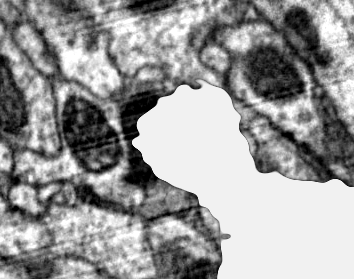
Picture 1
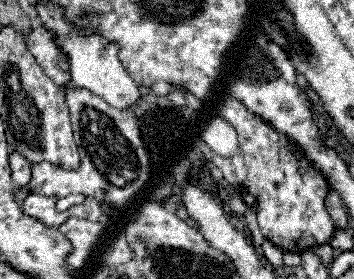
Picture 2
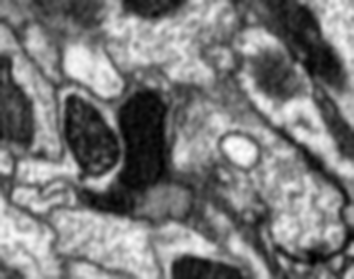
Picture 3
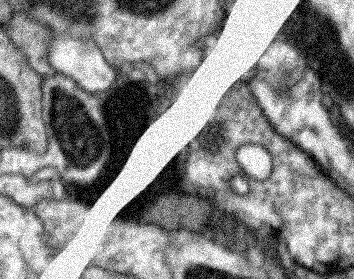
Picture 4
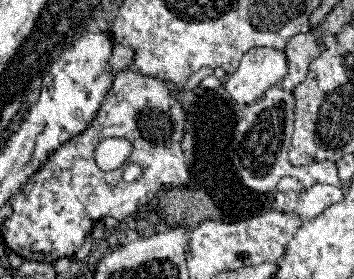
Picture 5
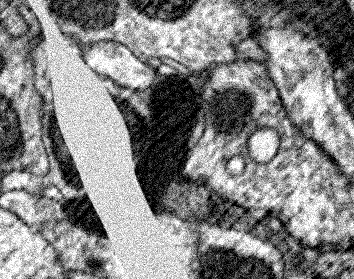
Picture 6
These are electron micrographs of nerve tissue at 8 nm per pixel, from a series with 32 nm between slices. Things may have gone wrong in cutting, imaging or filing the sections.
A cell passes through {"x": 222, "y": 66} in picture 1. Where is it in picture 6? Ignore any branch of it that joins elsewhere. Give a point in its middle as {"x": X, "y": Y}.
{"x": 250, "y": 49}

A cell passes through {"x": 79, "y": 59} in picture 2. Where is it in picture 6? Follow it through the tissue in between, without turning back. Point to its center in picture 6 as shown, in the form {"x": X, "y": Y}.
{"x": 112, "y": 60}

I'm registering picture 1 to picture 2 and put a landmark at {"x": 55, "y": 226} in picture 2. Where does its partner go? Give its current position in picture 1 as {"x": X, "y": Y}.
{"x": 40, "y": 216}

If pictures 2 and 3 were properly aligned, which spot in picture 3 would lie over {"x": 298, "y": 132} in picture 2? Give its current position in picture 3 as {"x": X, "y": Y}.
{"x": 315, "y": 143}

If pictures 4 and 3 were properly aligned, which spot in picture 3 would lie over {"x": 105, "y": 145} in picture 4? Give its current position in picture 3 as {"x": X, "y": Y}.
{"x": 119, "y": 154}

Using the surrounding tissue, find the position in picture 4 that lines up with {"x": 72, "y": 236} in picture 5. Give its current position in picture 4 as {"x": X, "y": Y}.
{"x": 298, "y": 247}

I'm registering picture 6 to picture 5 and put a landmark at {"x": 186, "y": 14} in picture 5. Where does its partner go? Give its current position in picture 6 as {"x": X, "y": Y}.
{"x": 173, "y": 11}

